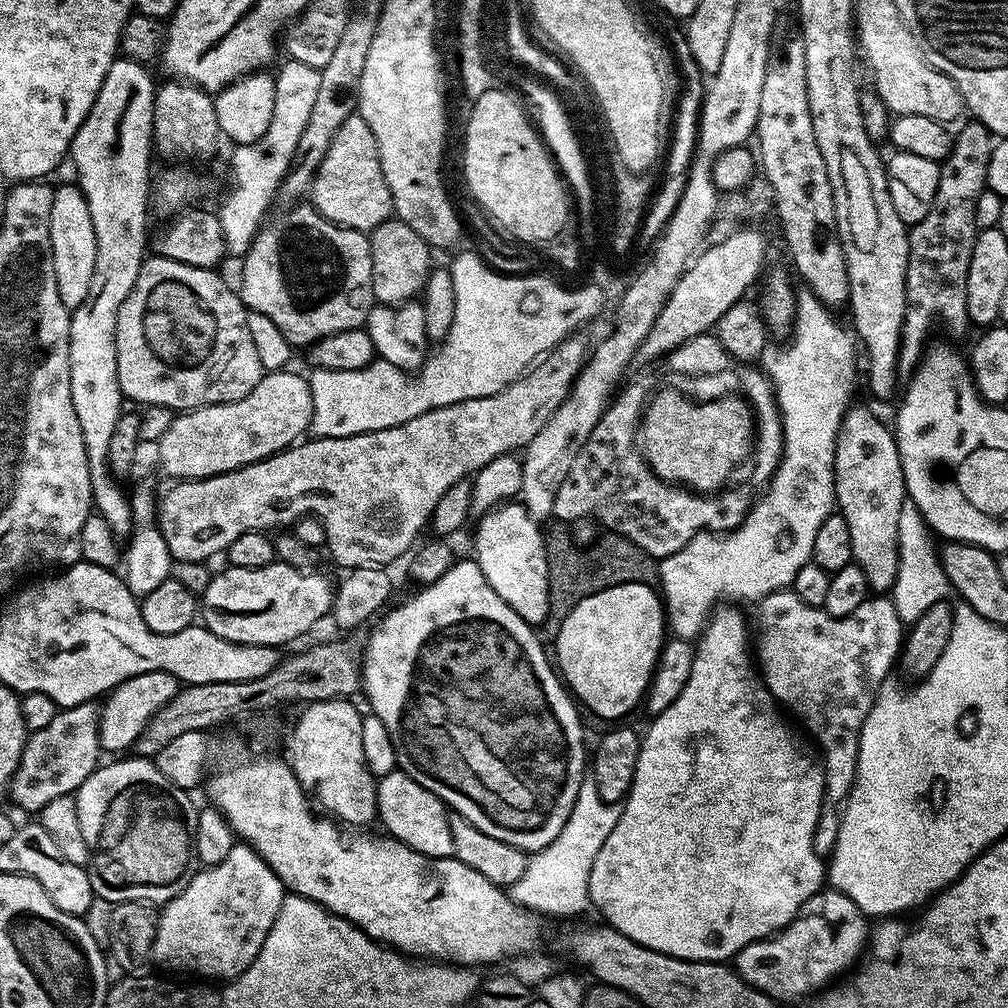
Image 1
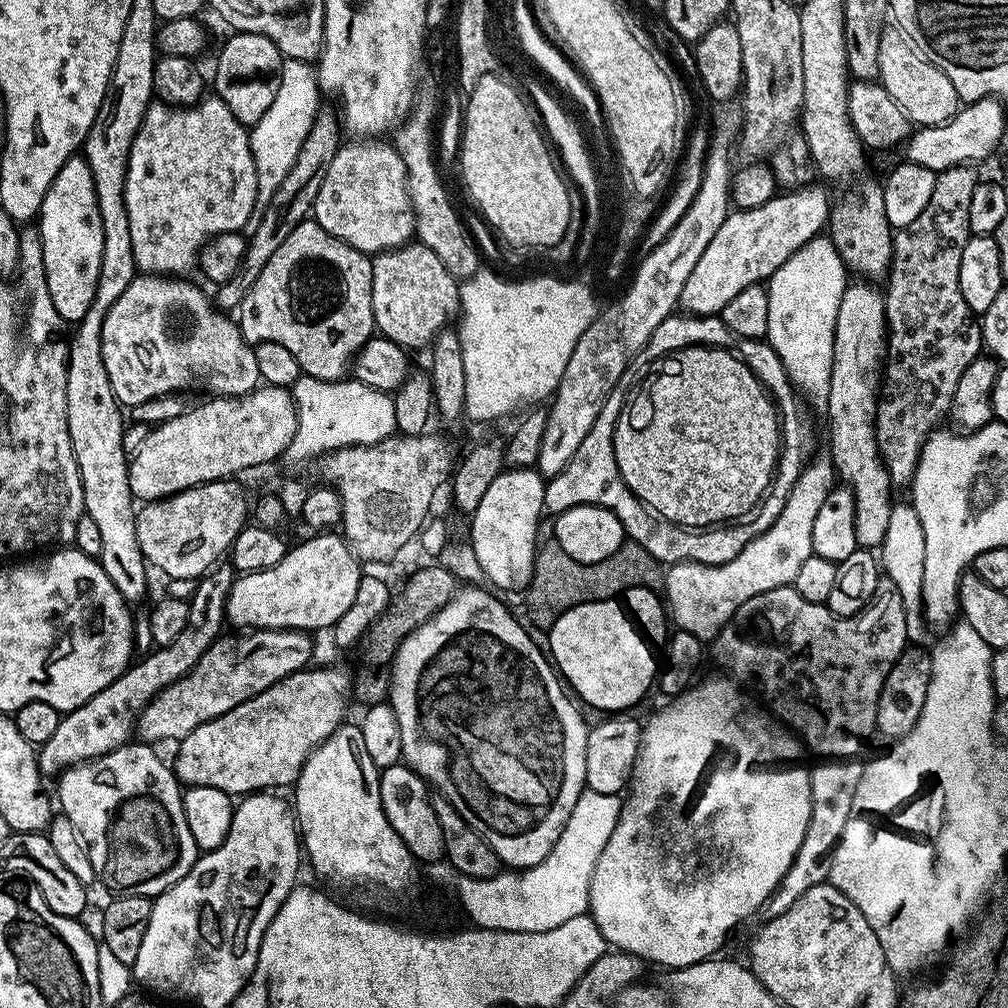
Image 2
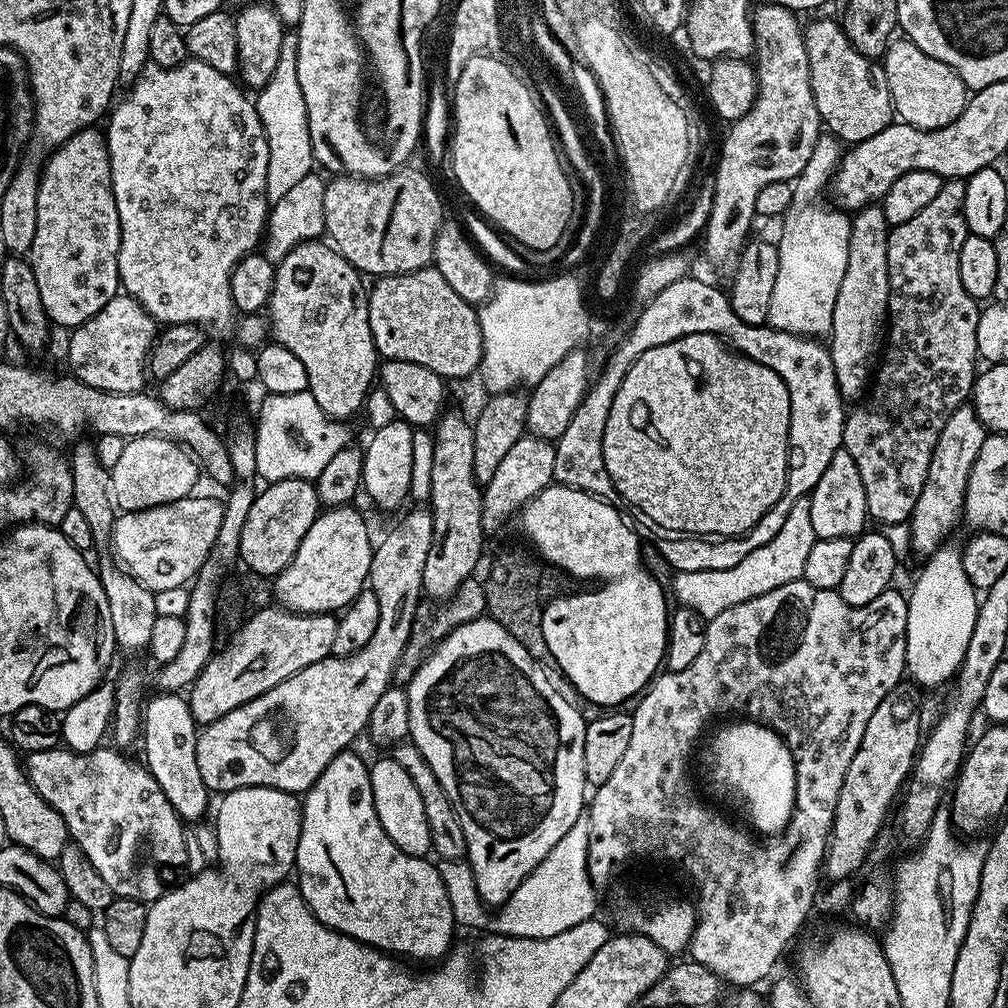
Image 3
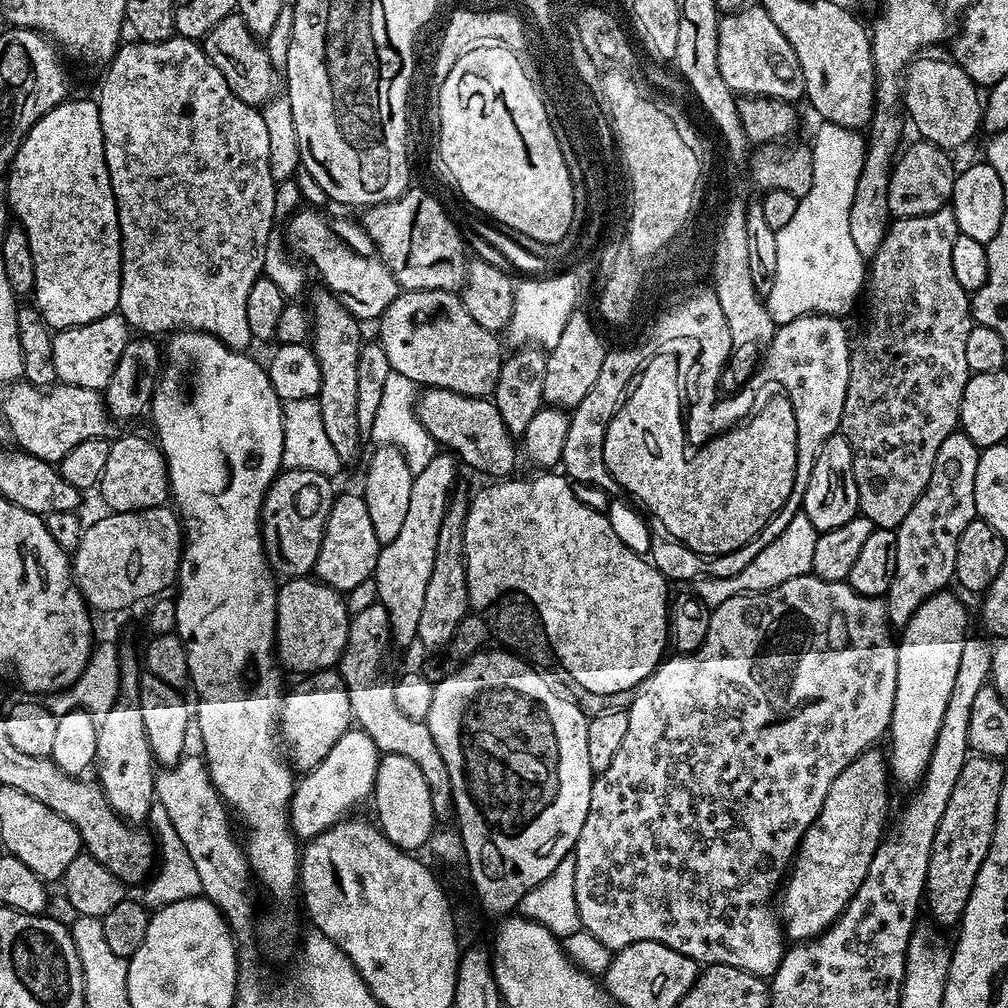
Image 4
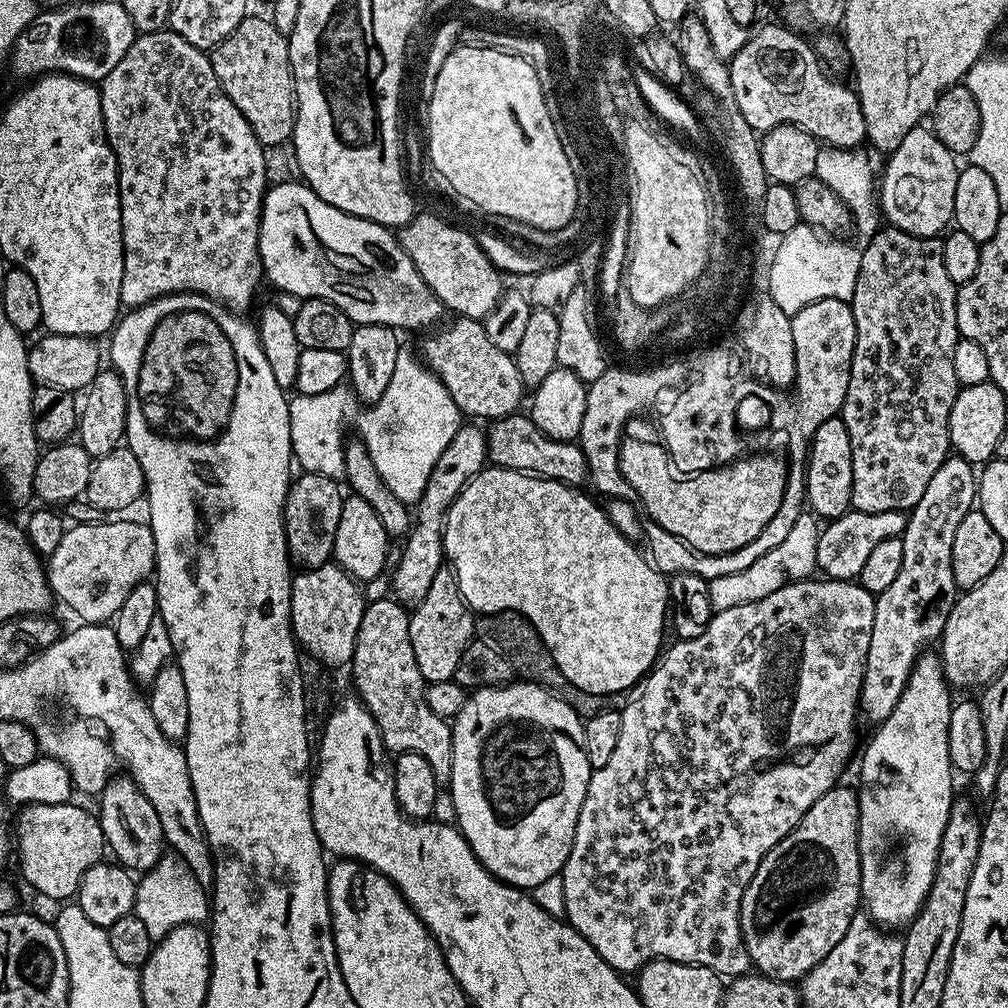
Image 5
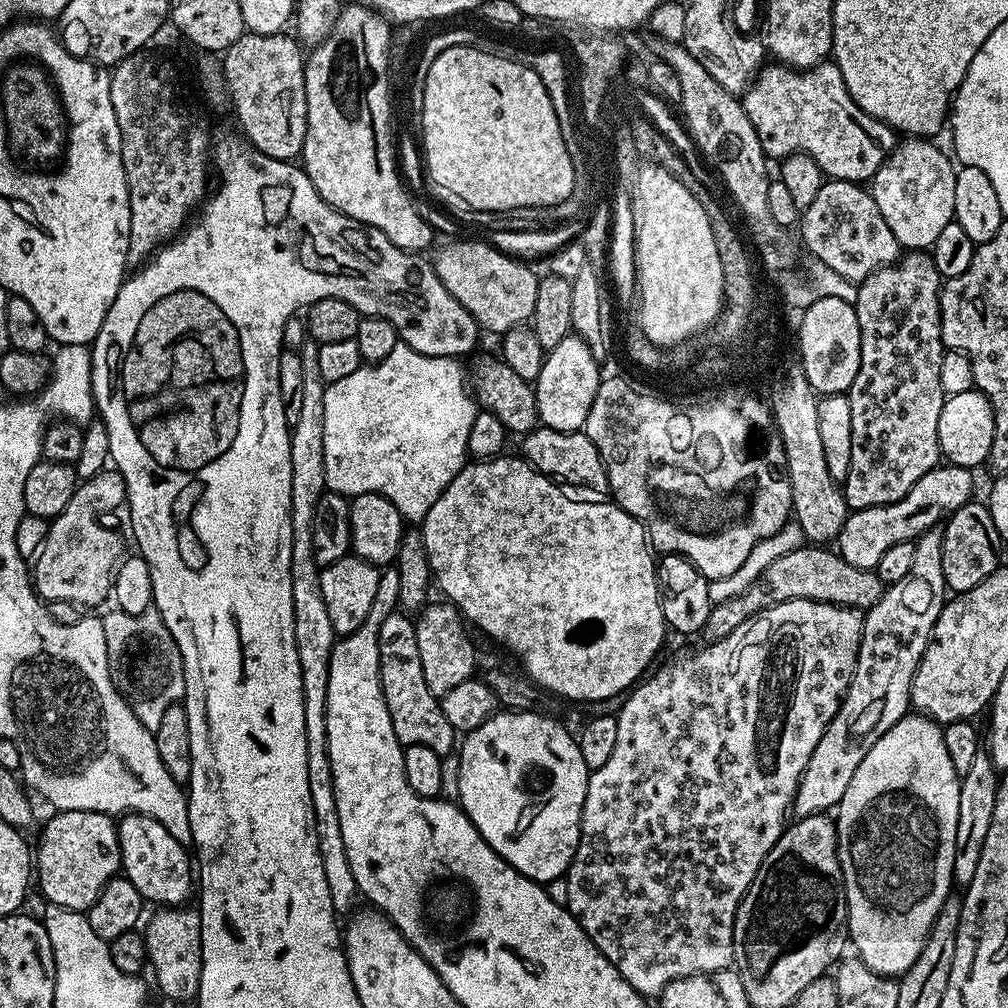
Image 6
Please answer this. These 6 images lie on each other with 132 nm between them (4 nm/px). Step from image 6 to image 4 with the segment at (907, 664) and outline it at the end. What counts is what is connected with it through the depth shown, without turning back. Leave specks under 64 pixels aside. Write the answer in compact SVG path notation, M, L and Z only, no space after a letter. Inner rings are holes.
M952 432L938 446L938 458L934 458L934 470L926 490L914 502L914 510L895 529L898 558L894 566L894 578L886 593L888 623L893 629L903 629L910 622L914 610L926 602L935 592L943 592L953 583L956 574L958 538L971 520L977 519L974 502L974 478L978 474L978 458L981 449L964 432Z

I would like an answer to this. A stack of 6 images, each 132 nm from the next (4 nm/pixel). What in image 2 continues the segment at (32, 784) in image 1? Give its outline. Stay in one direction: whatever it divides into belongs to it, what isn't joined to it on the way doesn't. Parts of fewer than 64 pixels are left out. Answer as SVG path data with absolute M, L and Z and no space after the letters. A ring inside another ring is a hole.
M224 562L217 563L211 570L205 572L203 576L196 580L196 589L194 590L192 599L188 601L186 627L179 632L178 638L174 638L174 642L170 642L169 644L153 647L151 649L153 652L149 656L144 656L141 660L139 657L118 679L110 682L110 686L105 688L105 690L99 691L94 698L88 699L82 706L70 713L65 713L61 717L52 737L42 744L37 751L39 770L43 777L49 778L48 776L52 775L52 777L55 777L65 769L71 768L76 764L87 763L89 760L95 760L108 752L113 752L116 748L120 748L121 745L129 741L131 737L129 734L132 734L135 719L139 711L163 688L181 680L203 658L208 647L215 640L220 639L222 635L220 627L225 627L226 624L224 607L226 606L226 598L232 589L233 579L233 569Z

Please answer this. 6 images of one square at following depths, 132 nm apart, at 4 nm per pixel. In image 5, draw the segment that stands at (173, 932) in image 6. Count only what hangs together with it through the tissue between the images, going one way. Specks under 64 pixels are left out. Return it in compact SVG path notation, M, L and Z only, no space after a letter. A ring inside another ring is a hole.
M168 852L137 881L133 915L142 919L155 942L180 924L205 923L210 916L210 896L179 853Z

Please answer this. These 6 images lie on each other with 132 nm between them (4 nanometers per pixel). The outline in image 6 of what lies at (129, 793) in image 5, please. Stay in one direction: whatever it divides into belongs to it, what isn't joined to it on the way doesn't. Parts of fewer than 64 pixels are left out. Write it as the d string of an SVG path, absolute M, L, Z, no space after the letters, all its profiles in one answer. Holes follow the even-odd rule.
M130 812L119 817L116 833L120 843L122 875L130 882L134 882L134 890L138 890L138 894L144 897L145 901L152 903L153 900L156 906L184 906L189 903L188 895L191 892L193 895L194 892L194 864L190 859L189 849L187 852L184 849L187 847L181 841L176 840L174 834L170 834L170 830L162 826L162 822L141 812Z

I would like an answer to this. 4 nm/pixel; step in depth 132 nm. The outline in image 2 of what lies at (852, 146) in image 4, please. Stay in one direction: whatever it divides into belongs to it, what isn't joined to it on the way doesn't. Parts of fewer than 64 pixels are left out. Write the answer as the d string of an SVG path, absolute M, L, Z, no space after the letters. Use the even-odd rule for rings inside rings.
M824 234L816 236L802 246L793 256L786 258L776 273L768 279L766 287L770 298L770 318L766 318L768 335L766 343L778 354L793 385L805 397L820 406L827 405L830 394L830 374L834 366L834 334L838 322L838 306L842 306L842 294L850 283L850 273L844 266L840 251Z

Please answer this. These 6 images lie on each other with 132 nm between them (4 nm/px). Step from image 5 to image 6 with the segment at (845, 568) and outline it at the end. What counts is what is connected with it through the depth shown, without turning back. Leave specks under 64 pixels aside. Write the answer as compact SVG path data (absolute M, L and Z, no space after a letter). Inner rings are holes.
M937 466L914 482L906 498L898 498L898 502L882 506L849 511L838 537L840 556L846 558L850 566L875 569L878 558L882 558L890 546L907 540L915 541L917 536L937 527L945 517L969 503L973 499L972 476L973 473L967 468Z

